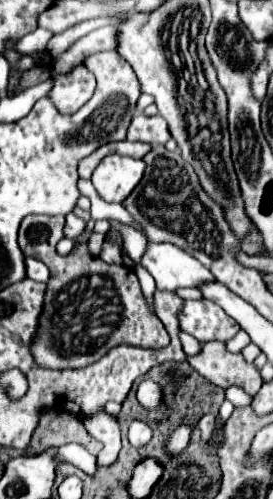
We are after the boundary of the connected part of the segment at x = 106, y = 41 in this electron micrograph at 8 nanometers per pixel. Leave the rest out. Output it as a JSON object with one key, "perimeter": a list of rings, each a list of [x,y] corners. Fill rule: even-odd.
{"perimeter":[[[115,26],[93,30],[91,34],[77,40],[67,52],[63,52],[61,56],[55,56],[53,72],[69,72],[71,66],[83,62],[89,54],[101,52],[101,50],[115,50]]]}

